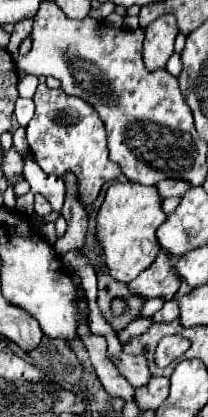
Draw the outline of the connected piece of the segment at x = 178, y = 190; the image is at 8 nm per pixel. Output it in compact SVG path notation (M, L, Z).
M170 178L170 180L158 182L158 190L160 190L162 198L182 196L188 188L190 188L190 182L184 182L184 180L180 180L180 178Z

